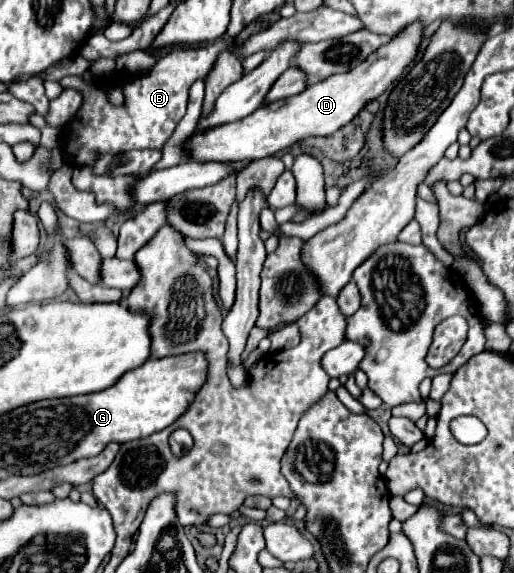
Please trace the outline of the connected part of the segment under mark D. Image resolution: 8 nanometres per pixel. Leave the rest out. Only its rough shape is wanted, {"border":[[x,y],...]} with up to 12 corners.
{"border":[[412,24],[360,68],[192,140],[192,160],[274,156],[328,136],[416,58]]}

